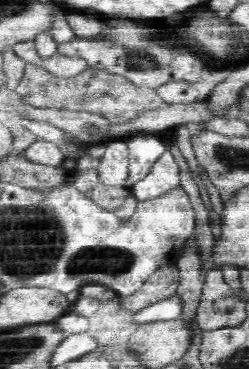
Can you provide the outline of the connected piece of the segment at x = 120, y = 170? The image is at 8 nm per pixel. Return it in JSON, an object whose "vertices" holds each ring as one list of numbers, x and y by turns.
{"vertices":[[115,140,111,144,104,144,104,147,105,154,98,165,100,182,113,186,121,185,128,174,128,144]]}

